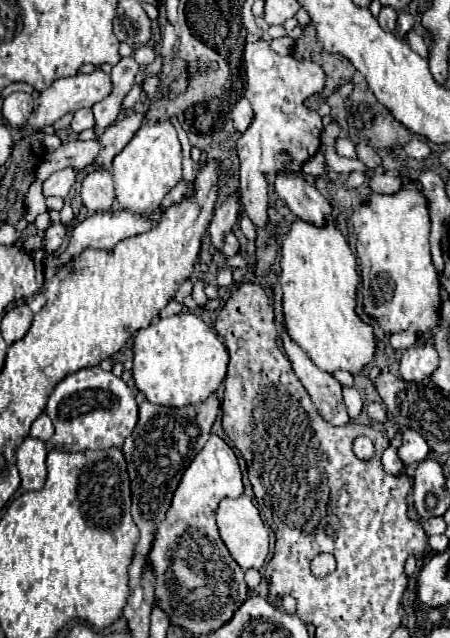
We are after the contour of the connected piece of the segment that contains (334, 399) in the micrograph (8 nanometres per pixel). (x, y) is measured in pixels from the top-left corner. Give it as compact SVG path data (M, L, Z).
M283 332L283 348L291 360L291 366L309 392L317 412L333 426L343 426L349 422L349 414L345 410L345 402L341 396L341 384L329 374L319 370L307 356L305 352L289 340L287 332Z

